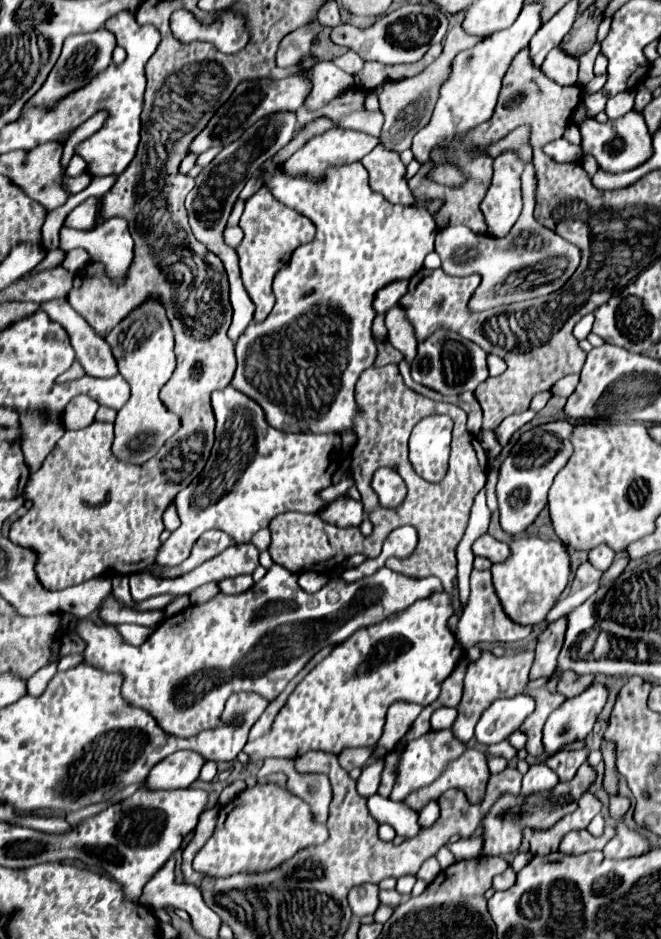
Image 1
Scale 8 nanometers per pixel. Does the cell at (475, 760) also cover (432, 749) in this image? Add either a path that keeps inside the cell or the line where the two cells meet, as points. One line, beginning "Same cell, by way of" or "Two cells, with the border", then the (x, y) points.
Two cells, with the border (405, 801), (412, 792), (434, 783), (448, 768), (448, 765), (458, 759), (468, 748)

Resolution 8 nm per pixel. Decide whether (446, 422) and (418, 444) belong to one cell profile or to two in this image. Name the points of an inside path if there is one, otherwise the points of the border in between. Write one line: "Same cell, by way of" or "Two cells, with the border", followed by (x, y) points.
Same cell, by way of (430, 427)

